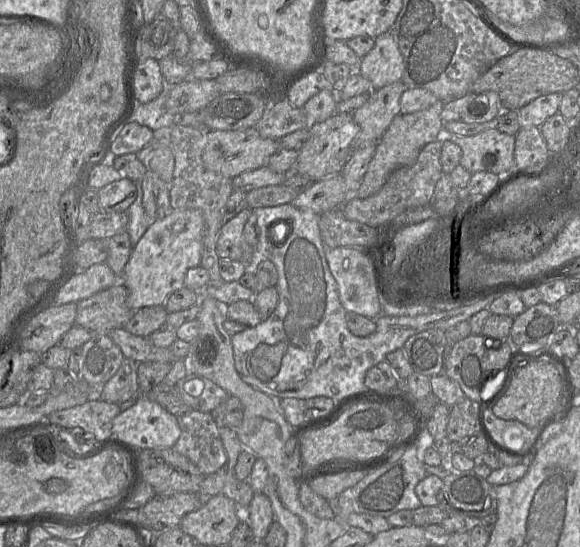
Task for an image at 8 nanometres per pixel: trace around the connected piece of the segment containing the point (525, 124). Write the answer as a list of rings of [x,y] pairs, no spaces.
[[[550,93],[537,97],[518,110],[521,128],[540,127],[549,117],[559,112],[562,93]]]

